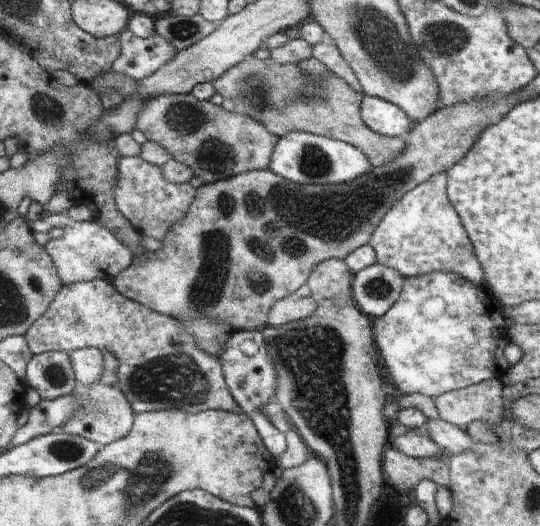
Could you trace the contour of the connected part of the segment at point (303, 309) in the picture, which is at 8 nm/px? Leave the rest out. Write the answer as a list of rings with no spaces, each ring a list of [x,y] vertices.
[[[295,295],[275,302],[275,306],[268,311],[268,325],[281,327],[289,322],[309,318],[317,308],[316,303],[310,298],[299,298]]]

